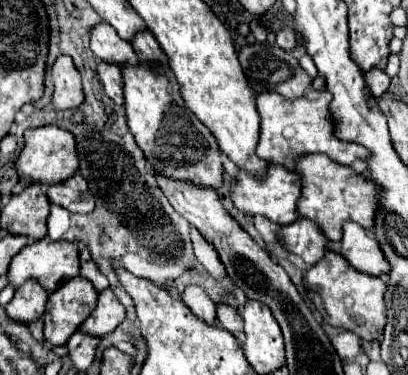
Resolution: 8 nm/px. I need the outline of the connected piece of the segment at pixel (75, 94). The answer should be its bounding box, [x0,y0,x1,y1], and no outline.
[52,57,84,109]

